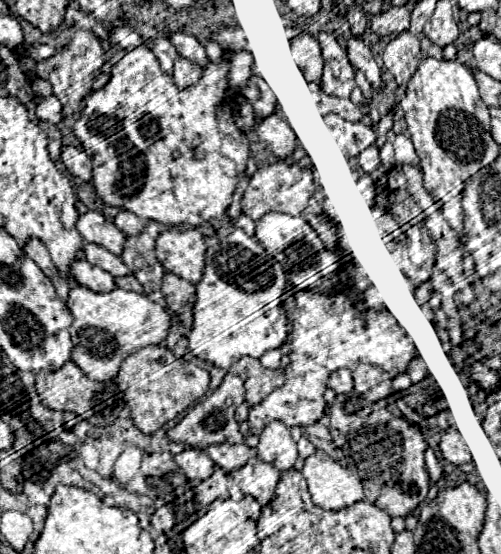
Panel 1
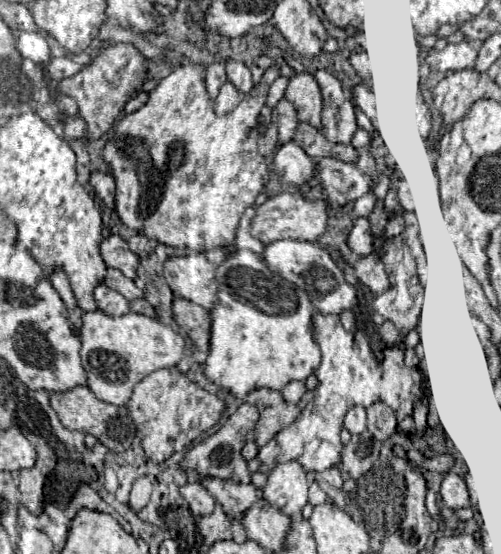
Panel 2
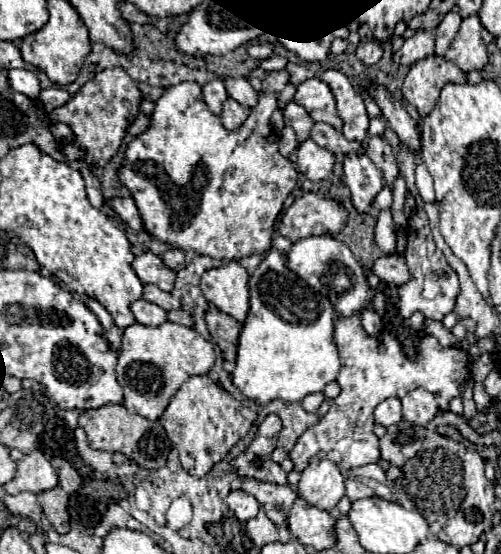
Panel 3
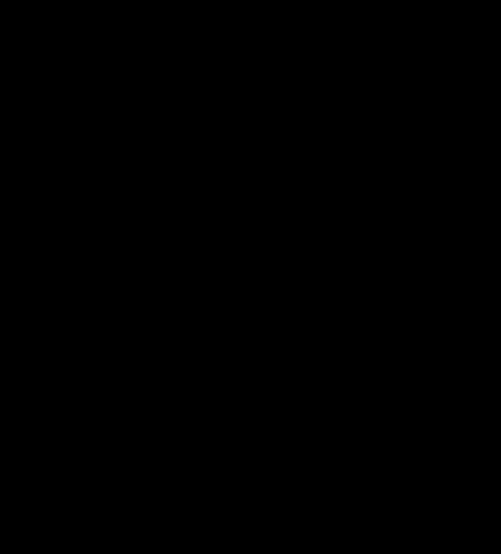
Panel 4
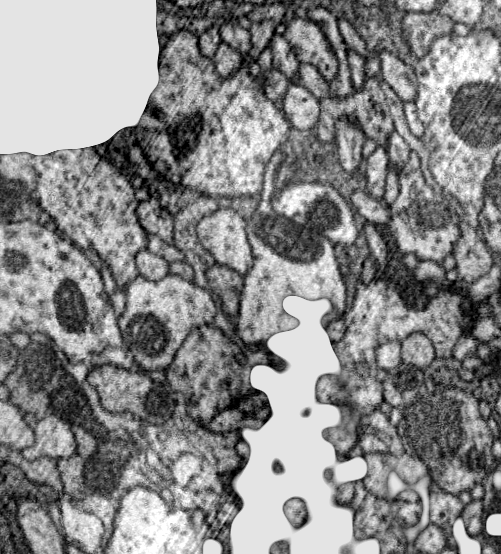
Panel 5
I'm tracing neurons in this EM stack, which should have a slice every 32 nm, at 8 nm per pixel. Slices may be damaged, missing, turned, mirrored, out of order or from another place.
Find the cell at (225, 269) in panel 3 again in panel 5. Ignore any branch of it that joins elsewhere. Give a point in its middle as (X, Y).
(224, 233)

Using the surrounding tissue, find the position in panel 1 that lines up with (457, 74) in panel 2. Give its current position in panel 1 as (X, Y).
(398, 36)

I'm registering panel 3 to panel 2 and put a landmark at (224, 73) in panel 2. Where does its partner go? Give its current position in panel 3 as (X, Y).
(221, 87)

